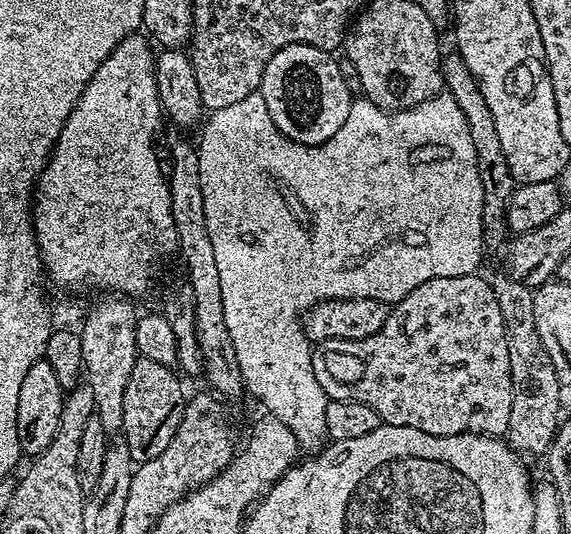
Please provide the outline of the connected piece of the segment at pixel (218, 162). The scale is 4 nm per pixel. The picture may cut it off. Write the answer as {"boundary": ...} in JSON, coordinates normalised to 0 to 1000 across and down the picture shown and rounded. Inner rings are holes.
{"boundary":[[[447,172],[396,200],[371,206],[357,225],[352,260],[345,264],[349,324],[356,360],[357,403],[363,433],[375,464],[377,493],[384,509],[384,537],[391,566],[391,594],[405,642],[412,652],[412,672],[419,680],[422,719],[431,738],[438,736],[462,772],[473,781],[503,792],[520,824],[522,843],[546,852],[562,846],[576,826],[573,815],[573,755],[559,710],[548,693],[546,640],[534,627],[527,592],[557,564],[587,560],[657,560],[694,567],[709,558],[727,537],[741,537],[755,522],[830,515],[842,496],[842,479],[853,474],[846,433],[846,343],[839,343],[839,305],[832,305],[832,268],[825,268],[825,245],[818,245],[818,223],[804,208],[804,193],[783,172],[762,176],[755,185],[718,204],[683,208],[667,204],[644,185],[620,185],[608,208],[601,238],[587,245],[580,260],[564,272],[534,272],[503,260],[482,238],[457,174]],[[525,418],[548,419],[536,449]]]}

